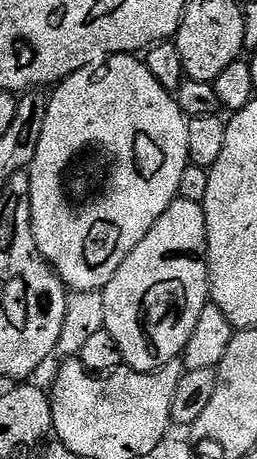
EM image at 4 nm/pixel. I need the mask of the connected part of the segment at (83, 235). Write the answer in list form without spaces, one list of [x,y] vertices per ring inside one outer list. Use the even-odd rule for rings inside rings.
[[[132,54],[109,56],[107,60],[102,60],[99,64],[91,64],[88,68],[78,70],[73,76],[67,76],[55,85],[53,92],[56,93],[48,96],[46,122],[42,125],[42,138],[38,140],[38,154],[32,159],[27,169],[30,178],[30,210],[32,211],[34,242],[38,242],[38,250],[44,259],[51,264],[72,292],[99,292],[108,285],[110,278],[114,278],[118,266],[126,262],[130,250],[134,250],[134,246],[138,246],[138,242],[142,242],[142,238],[150,234],[154,222],[158,222],[158,218],[162,218],[162,214],[166,214],[168,207],[178,199],[182,186],[182,174],[190,163],[186,146],[186,142],[190,139],[189,117],[184,115],[175,95],[167,92],[158,82],[158,78],[150,74],[147,63]]]

